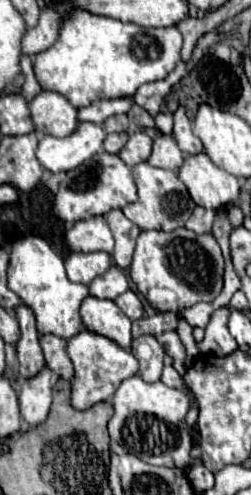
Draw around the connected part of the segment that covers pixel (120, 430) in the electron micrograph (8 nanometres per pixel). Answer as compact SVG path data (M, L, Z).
M140 375L126 379L114 393L114 417L108 423L110 439L144 463L188 469L192 437L186 425L190 401L182 389L168 387L162 381L144 383Z

